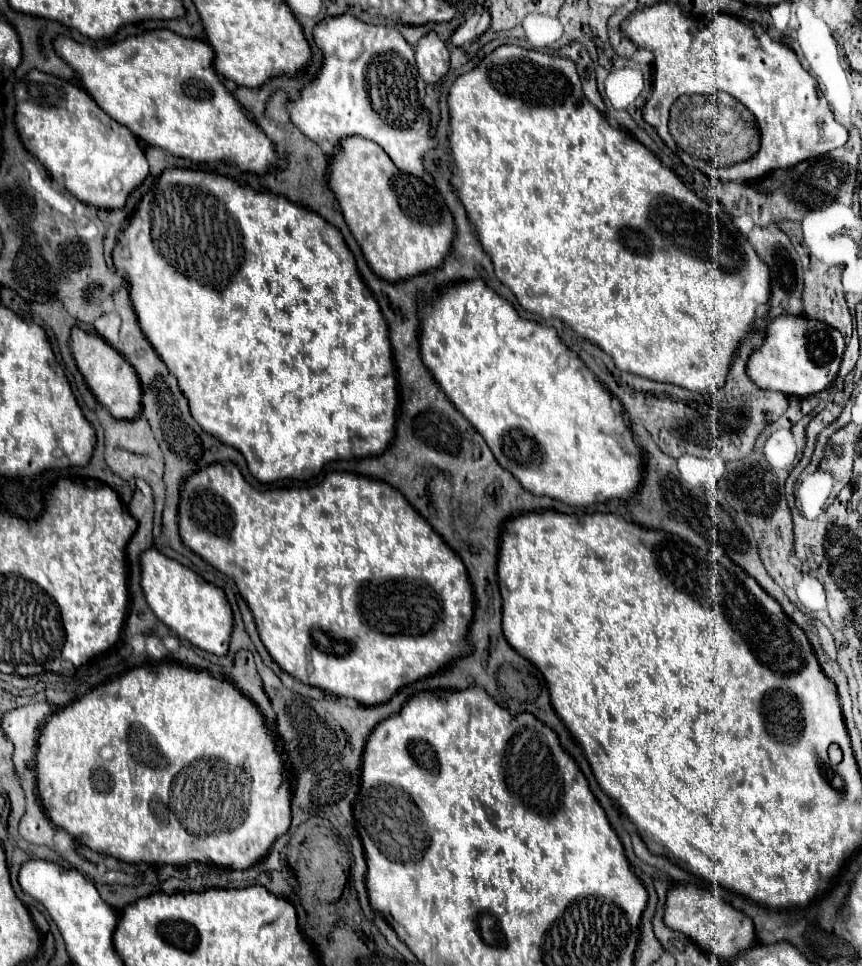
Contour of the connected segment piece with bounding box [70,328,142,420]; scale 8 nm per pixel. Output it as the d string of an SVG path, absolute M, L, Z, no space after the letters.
M72 328L70 348L72 348L74 362L80 370L80 374L84 376L88 388L96 396L96 400L110 414L114 414L120 420L136 418L136 414L140 412L140 394L142 392L140 392L138 376L136 376L134 368L126 362L126 358L120 356L120 352L116 348L112 348L106 340L102 340L102 336L98 336L96 332L84 332L80 328Z

